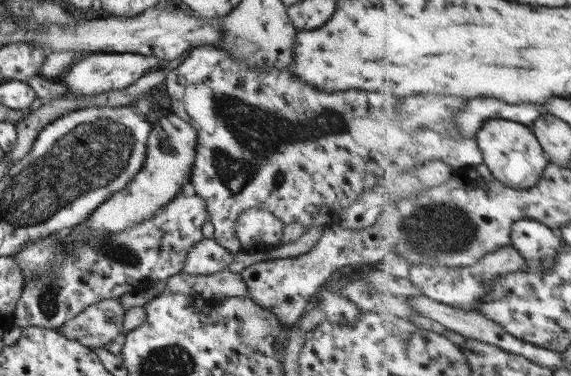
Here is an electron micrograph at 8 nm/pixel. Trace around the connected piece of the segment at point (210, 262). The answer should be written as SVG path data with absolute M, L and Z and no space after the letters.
M203 237L187 252L180 274L200 276L224 271L235 255L222 248L214 239Z

